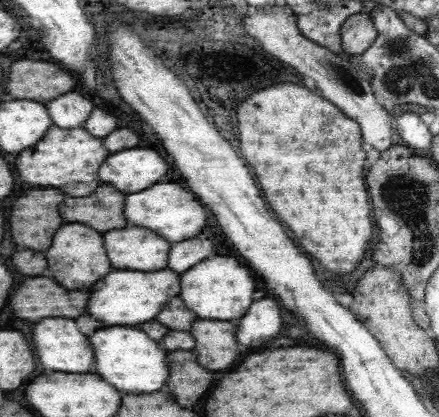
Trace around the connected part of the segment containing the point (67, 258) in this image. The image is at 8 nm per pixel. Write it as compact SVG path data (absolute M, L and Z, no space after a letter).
M82 223L65 224L68 226L63 225L57 230L51 248L45 250L46 260L48 264L52 264L50 270L54 272L54 278L61 285L70 290L89 290L113 269L105 246L104 234L100 234L98 230L94 230L94 227L90 228Z

